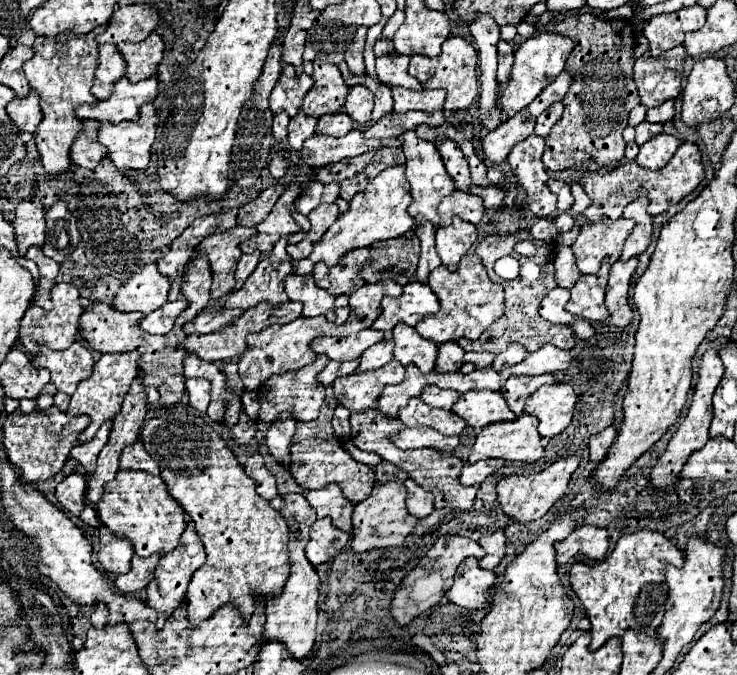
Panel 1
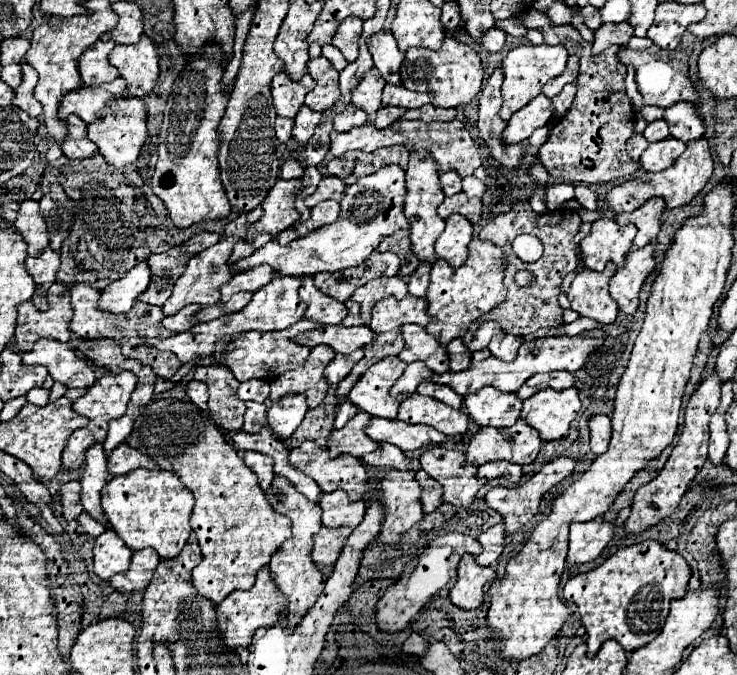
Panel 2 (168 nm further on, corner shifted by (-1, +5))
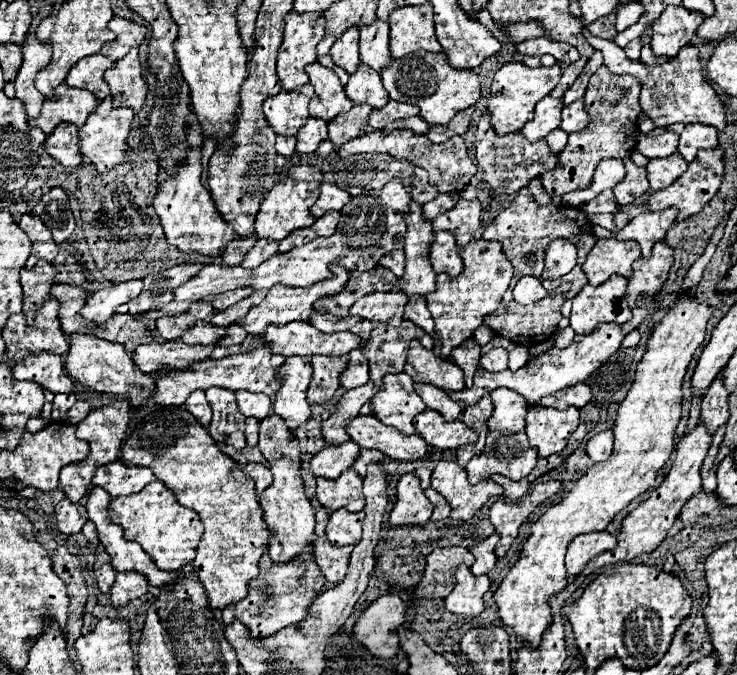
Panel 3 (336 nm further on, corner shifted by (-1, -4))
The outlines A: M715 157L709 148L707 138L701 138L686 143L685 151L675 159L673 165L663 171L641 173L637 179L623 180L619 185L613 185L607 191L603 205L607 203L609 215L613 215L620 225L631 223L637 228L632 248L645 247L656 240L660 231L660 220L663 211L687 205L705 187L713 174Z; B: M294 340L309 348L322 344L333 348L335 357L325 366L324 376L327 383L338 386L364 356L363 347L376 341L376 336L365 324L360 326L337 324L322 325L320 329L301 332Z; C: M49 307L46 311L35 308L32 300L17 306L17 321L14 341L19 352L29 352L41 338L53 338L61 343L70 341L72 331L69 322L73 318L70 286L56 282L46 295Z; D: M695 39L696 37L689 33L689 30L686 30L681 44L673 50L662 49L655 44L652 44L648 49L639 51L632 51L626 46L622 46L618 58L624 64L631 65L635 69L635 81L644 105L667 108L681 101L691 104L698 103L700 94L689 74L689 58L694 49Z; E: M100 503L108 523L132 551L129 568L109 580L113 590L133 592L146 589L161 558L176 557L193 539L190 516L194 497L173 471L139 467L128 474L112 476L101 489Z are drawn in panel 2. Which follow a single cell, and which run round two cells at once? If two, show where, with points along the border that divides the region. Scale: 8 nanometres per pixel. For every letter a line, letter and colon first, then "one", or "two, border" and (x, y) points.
A: two, border (666, 207), (664, 201), (659, 196), (653, 196), (634, 209), (613, 216)
B: two, border (362, 348), (356, 348), (348, 354), (335, 354)
C: one
D: one
E: two, border (132, 552), (149, 547), (162, 557)

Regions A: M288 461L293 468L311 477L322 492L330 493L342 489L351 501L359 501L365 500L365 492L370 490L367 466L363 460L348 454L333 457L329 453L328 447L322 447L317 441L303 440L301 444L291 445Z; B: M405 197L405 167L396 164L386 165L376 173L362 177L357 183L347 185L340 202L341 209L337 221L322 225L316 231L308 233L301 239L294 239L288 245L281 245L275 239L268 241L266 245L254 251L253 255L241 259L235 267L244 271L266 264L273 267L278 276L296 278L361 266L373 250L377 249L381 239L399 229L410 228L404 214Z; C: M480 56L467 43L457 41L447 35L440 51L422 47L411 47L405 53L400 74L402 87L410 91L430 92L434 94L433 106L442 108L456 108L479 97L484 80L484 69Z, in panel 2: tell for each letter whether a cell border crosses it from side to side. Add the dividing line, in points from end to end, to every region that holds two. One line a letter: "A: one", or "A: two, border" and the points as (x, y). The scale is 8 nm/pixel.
A: one
B: one
C: one

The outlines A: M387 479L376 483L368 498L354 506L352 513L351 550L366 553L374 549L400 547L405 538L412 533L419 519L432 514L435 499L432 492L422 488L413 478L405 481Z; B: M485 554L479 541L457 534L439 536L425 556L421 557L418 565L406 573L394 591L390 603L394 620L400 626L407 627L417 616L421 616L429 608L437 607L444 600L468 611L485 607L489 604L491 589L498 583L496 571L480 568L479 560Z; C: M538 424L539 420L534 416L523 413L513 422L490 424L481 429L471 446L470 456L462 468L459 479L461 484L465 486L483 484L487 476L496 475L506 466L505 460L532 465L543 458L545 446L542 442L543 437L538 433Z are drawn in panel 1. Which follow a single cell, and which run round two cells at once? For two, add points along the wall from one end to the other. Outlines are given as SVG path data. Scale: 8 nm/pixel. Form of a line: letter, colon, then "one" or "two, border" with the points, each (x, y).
A: two, border (404, 481), (406, 507), (418, 519)
B: two, border (478, 561), (473, 556), (469, 556), (455, 569), (453, 581), (445, 591), (445, 599)
C: two, border (504, 460), (502, 458), (489, 458), (485, 460), (479, 459), (474, 463), (466, 461)

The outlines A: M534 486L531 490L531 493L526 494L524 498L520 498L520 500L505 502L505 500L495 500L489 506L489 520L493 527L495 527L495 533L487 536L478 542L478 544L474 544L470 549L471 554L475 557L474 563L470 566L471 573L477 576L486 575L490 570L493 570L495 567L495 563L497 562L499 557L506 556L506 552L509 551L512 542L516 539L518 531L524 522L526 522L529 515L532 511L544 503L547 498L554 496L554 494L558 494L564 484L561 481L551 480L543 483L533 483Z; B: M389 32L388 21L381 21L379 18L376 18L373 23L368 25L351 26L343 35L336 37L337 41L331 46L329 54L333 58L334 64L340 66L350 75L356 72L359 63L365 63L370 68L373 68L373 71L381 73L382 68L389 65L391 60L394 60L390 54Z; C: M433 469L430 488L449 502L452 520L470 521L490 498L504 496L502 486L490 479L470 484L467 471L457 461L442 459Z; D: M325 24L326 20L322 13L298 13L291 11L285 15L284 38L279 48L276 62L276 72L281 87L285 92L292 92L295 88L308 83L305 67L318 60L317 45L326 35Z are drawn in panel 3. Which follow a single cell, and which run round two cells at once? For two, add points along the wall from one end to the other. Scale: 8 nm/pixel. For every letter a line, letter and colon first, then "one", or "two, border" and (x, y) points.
A: two, border (495, 533), (499, 537), (493, 551), (498, 557)
B: two, border (359, 27), (358, 54), (360, 62)
C: one
D: one

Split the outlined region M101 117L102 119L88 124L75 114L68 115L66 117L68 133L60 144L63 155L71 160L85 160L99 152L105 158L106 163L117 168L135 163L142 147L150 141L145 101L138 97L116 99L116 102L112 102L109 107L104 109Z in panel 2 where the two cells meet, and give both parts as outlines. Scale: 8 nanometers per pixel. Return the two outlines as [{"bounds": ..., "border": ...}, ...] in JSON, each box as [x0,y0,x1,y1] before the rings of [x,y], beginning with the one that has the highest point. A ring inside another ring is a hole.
[{"bounds":[87,97,149,168],"border":[[[128,97],[116,99],[109,107],[104,109],[102,119],[89,123],[87,137],[97,145],[98,152],[106,163],[119,168],[135,163],[143,146],[149,143],[147,105],[142,98]]]},{"bounds":[60,114,98,160],"border":[[[72,114],[66,117],[66,126],[68,126],[68,133],[60,144],[65,157],[71,160],[85,160],[98,153],[97,145],[87,137],[88,123]]]}]

